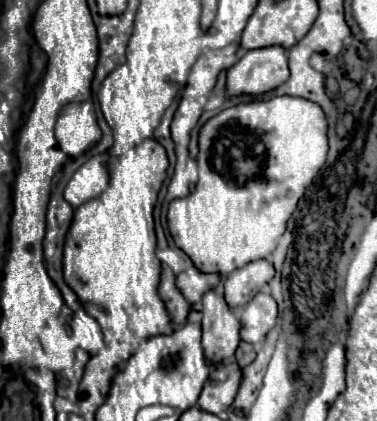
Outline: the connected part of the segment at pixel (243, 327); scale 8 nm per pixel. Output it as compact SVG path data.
M256 294L238 314L240 338L250 344L264 342L266 334L276 326L278 308L270 294Z

